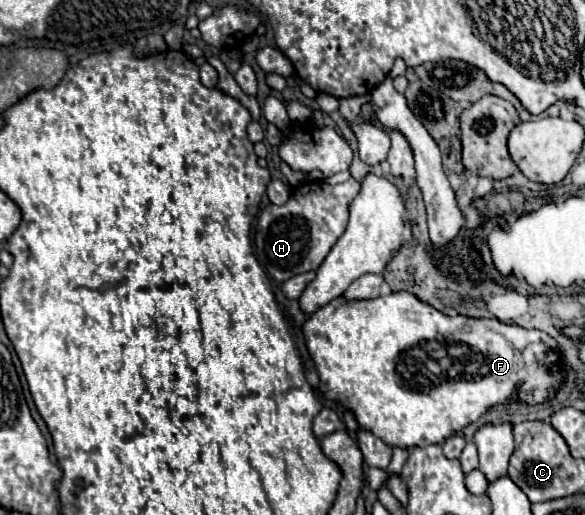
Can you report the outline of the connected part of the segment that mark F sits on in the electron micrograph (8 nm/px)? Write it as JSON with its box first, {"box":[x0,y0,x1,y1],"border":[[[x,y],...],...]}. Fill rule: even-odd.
{"box":[302,291,560,447],"border":[[[396,291],[390,293],[386,297],[376,297],[376,299],[368,299],[368,301],[352,301],[346,297],[336,297],[332,299],[328,305],[320,307],[318,311],[314,311],[312,315],[308,315],[308,319],[302,325],[302,333],[306,339],[306,347],[308,353],[316,365],[316,371],[320,375],[320,391],[328,401],[338,403],[344,411],[350,411],[354,415],[354,419],[358,421],[362,431],[370,431],[374,433],[378,439],[382,439],[388,447],[426,447],[432,443],[440,443],[442,439],[458,433],[460,429],[464,429],[468,423],[474,423],[488,407],[496,405],[496,403],[506,403],[512,397],[512,391],[516,385],[520,385],[518,391],[518,399],[528,401],[528,403],[542,403],[550,393],[552,387],[558,385],[560,381],[560,355],[556,349],[556,341],[536,329],[524,329],[518,325],[504,325],[498,319],[468,319],[462,315],[450,317],[444,315],[440,311],[436,311],[434,307],[422,303],[418,297],[414,297],[408,291]]]}

